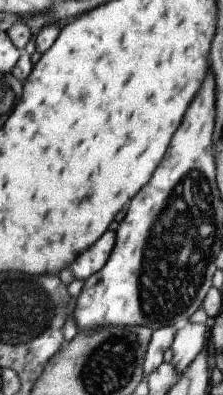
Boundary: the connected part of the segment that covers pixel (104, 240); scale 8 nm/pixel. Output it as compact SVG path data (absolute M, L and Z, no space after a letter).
M106 230L86 252L82 252L70 266L76 280L86 281L88 276L98 272L108 260L114 245L114 232Z

